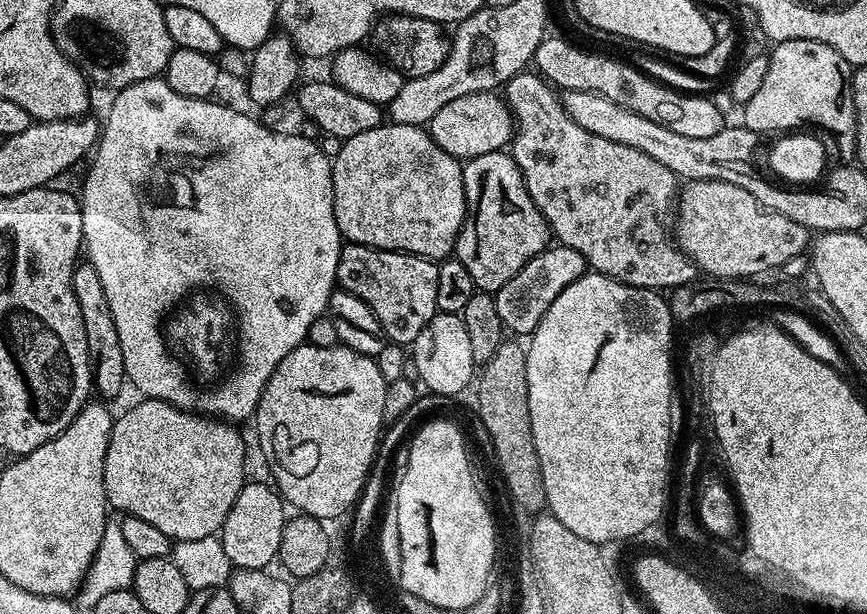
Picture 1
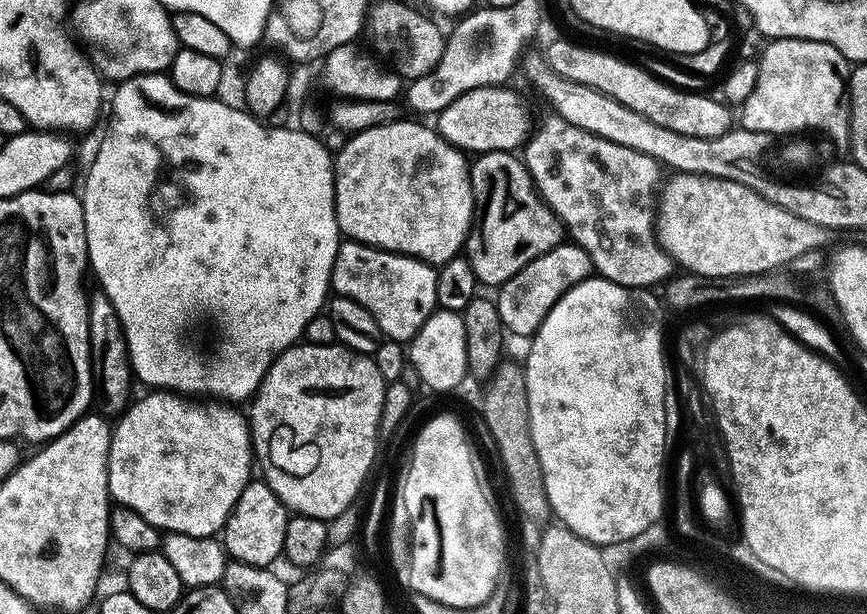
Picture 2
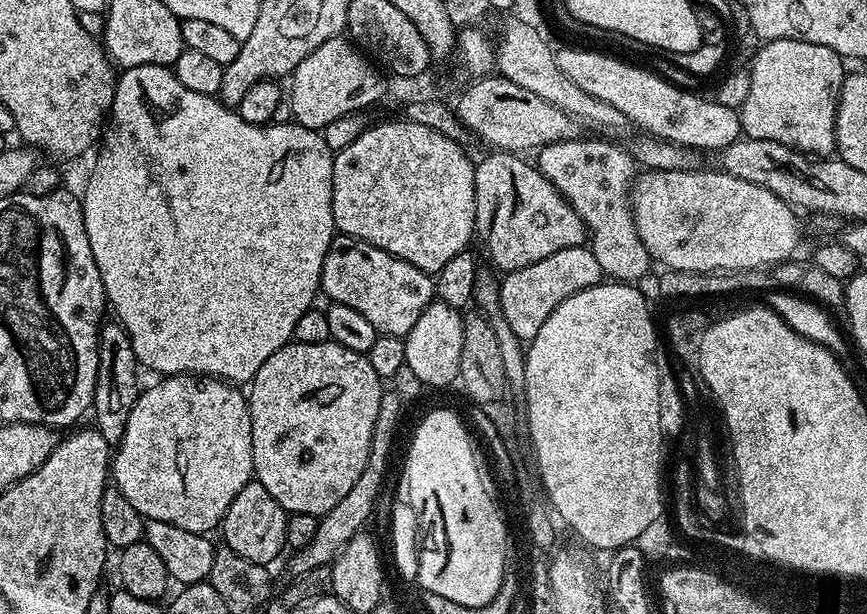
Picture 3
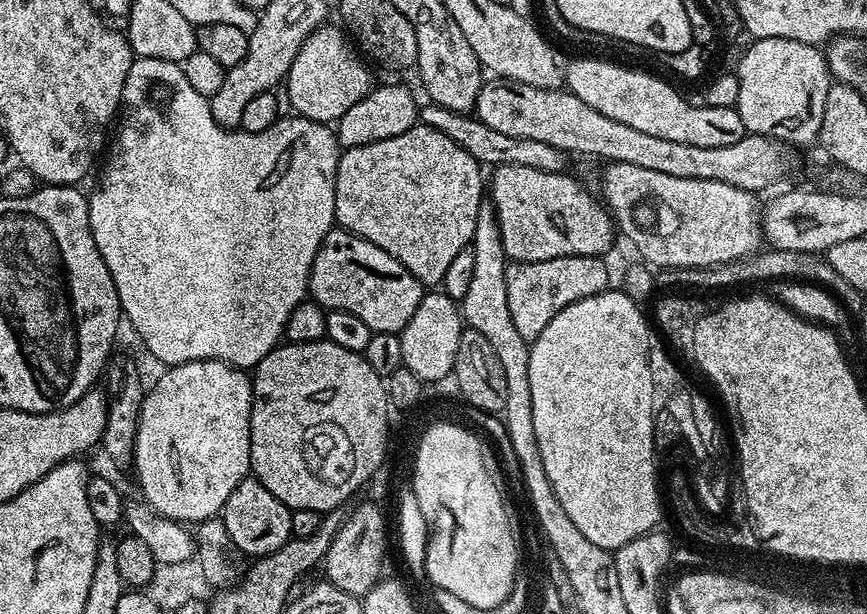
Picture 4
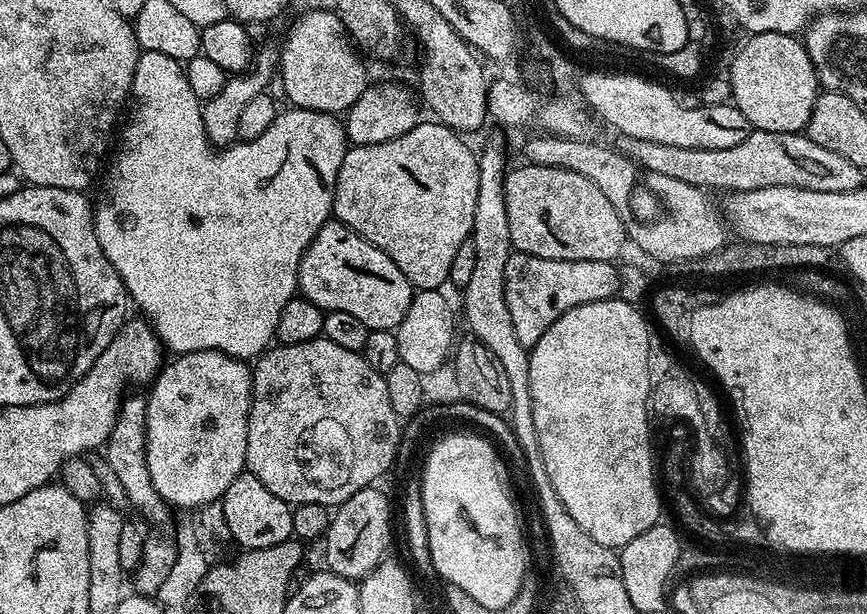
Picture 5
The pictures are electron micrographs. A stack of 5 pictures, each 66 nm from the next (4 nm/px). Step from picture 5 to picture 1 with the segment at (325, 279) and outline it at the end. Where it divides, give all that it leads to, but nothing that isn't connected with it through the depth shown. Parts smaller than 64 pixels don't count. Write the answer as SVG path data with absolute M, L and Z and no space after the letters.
M345 243L340 249L336 283L374 310L378 322L382 322L385 337L393 344L411 345L437 313L438 267L425 256Z

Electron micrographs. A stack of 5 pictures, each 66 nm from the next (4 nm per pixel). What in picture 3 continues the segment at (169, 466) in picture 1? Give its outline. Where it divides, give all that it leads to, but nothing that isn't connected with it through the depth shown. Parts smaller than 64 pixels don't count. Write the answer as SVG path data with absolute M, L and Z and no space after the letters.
M165 376L157 379L153 388L145 387L139 398L134 402L134 410L130 410L130 422L126 422L126 434L121 438L118 447L114 452L114 459L110 464L110 476L114 481L114 487L119 492L126 494L130 506L138 510L145 521L157 520L158 522L170 523L173 526L180 526L183 530L190 530L198 533L211 533L211 528L221 527L226 510L230 510L230 502L238 498L238 490L246 486L249 480L253 479L252 471L252 419L248 409L248 397L243 391L239 392L235 383L218 380L210 376Z

